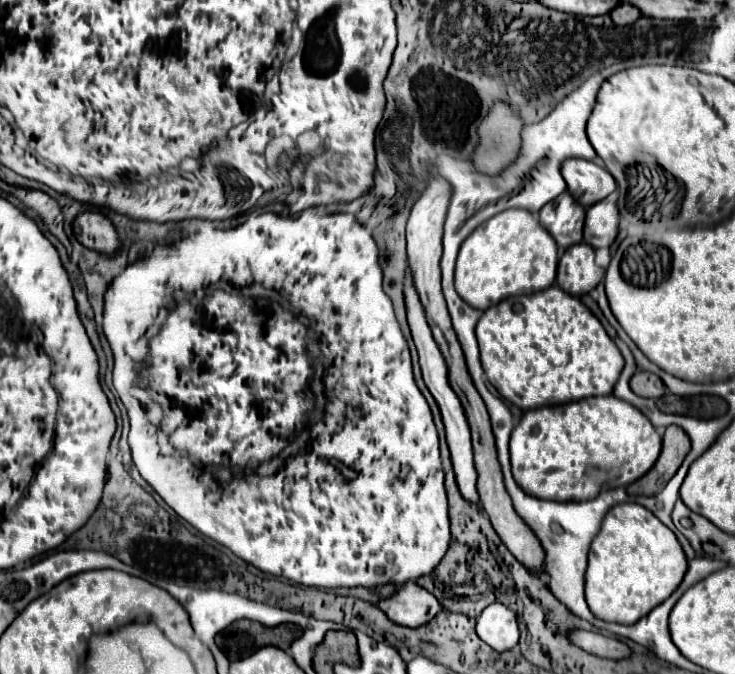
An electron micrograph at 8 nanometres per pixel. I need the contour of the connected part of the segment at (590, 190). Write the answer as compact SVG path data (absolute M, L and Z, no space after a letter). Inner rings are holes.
M569 158L561 166L561 174L567 182L567 190L579 200L585 208L607 198L615 188L615 178L601 166L591 160Z

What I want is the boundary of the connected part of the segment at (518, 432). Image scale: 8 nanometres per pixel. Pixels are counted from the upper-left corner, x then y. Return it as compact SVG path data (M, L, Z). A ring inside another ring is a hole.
M609 396L527 410L511 432L511 466L515 482L543 500L591 500L601 490L627 486L655 464L661 436L631 404Z

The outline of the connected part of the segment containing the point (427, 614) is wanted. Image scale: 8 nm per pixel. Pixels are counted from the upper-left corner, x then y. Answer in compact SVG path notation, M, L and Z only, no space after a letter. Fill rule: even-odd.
M415 582L405 584L395 596L381 600L379 608L389 616L389 620L407 628L425 626L443 610L439 600Z

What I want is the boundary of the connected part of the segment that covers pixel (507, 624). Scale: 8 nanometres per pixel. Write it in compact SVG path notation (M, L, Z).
M499 602L487 606L477 618L477 636L497 652L511 650L519 642L515 612Z

